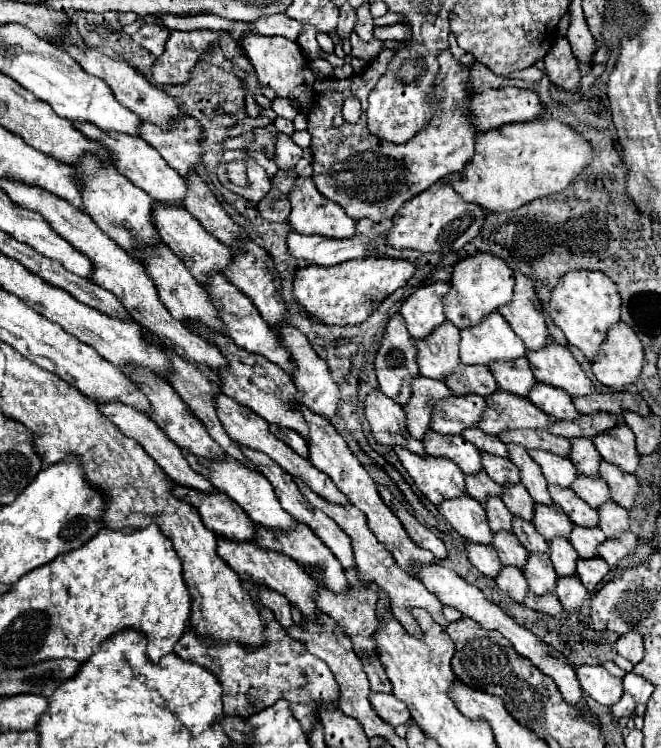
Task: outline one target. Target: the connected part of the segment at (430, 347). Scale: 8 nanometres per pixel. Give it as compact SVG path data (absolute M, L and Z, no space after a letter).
M443 322L425 340L415 340L419 348L417 364L421 376L433 380L449 378L461 364L459 340L461 340L461 330L451 322Z

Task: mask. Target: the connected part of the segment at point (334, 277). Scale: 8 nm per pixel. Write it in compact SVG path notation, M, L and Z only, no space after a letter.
M361 258L361 260L347 260L337 266L301 266L295 274L293 282L293 294L297 296L299 304L315 318L319 318L325 324L361 324L365 322L377 306L391 296L397 288L405 286L413 274L417 272L417 266L409 260L397 260L397 258Z

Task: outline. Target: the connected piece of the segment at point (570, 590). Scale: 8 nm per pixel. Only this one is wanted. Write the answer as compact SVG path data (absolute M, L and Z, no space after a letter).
M577 576L571 578L559 578L557 580L557 588L555 588L557 598L561 600L563 608L571 614L571 612L579 612L585 598L587 598L587 588L581 584L581 580L577 580Z

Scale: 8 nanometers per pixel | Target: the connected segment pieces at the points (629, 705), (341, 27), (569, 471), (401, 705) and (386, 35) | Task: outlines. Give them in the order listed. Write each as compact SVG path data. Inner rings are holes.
M624 693L621 701L617 702L617 704L613 704L611 710L613 710L613 716L615 716L615 718L627 718L627 716L633 714L635 706L637 706L637 704L633 702L631 695Z
M345 2L339 12L341 12L341 16L339 16L339 24L337 24L337 34L343 40L343 38L349 38L349 34L353 32L357 16L355 16L355 8L349 2Z
M531 450L529 456L541 466L547 484L555 484L559 488L571 488L573 480L579 476L577 468L569 458L545 452L545 450Z
M371 692L369 694L369 700L371 700L375 712L385 722L389 722L391 726L399 726L399 724L405 724L405 722L411 720L411 714L409 714L409 708L405 706L405 702L403 700L397 700L393 694Z
M391 24L391 26L377 26L375 28L375 38L379 40L409 40L411 32L409 26L405 24Z

